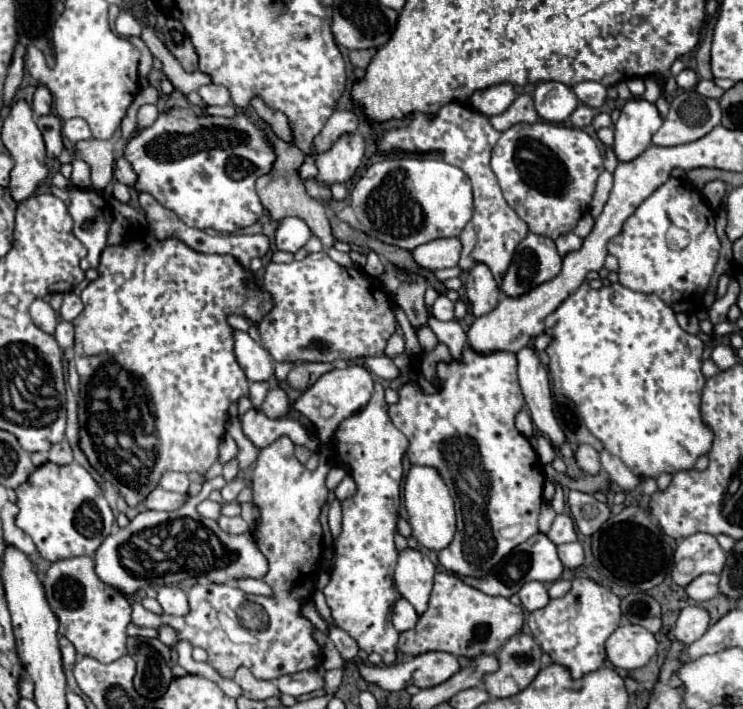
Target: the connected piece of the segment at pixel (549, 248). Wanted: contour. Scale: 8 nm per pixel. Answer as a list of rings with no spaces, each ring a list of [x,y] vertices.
[[[528,233],[516,247],[512,263],[502,277],[500,291],[520,297],[538,285],[552,281],[562,269],[562,259],[552,239]]]

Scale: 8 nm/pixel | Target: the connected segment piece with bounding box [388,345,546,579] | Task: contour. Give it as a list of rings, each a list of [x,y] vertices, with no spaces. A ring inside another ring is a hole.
[[[470,345],[462,349],[460,359],[450,363],[436,363],[436,377],[440,387],[428,395],[424,389],[410,381],[398,389],[398,403],[388,407],[392,423],[408,437],[408,459],[412,465],[432,467],[440,473],[450,489],[456,505],[458,531],[454,543],[438,553],[440,565],[462,577],[486,577],[514,547],[538,533],[538,513],[542,505],[544,467],[530,441],[518,433],[514,419],[524,409],[524,395],[518,383],[518,359],[510,351],[476,353]]]

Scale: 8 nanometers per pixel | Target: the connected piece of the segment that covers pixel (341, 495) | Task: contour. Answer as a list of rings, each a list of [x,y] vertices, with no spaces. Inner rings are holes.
[[[346,475],[344,479],[342,479],[342,483],[336,487],[336,497],[342,501],[342,499],[346,499],[346,497],[350,497],[350,495],[354,495],[356,493],[356,483],[354,483],[354,479],[350,477],[350,475]]]

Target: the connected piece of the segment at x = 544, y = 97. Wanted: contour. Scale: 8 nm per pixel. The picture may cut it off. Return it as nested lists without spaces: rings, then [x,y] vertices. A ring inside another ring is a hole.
[[[542,81],[534,91],[534,105],[544,121],[562,123],[570,117],[574,107],[578,107],[578,99],[564,83]]]

